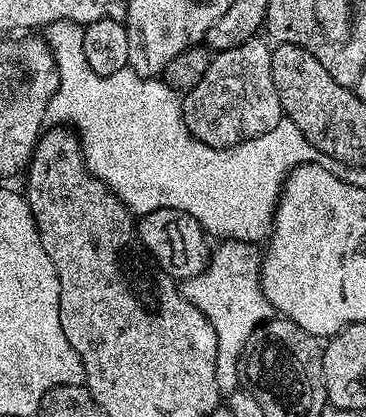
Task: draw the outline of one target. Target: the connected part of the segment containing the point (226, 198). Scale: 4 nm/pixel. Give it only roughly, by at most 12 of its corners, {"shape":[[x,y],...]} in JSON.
{"shape":[[78,24],[44,28],[45,114],[134,216],[179,209],[260,244],[315,152],[291,120],[203,145],[182,96],[97,75]]}

